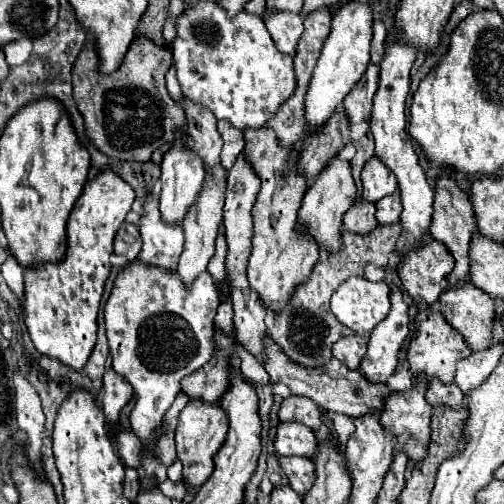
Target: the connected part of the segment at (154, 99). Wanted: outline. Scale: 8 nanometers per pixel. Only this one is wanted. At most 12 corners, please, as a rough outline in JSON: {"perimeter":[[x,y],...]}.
{"perimeter":[[136,35],[104,75],[96,43],[72,85],[86,135],[108,157],[148,161],[186,115],[172,53]]}

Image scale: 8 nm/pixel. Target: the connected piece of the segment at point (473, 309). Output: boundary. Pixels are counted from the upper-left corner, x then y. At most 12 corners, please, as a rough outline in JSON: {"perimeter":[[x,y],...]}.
{"perimeter":[[472,281],[440,295],[440,313],[472,351],[492,341],[494,299]]}

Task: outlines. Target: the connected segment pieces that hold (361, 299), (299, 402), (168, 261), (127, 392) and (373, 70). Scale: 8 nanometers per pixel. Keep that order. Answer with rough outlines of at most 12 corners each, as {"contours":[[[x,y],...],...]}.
{"contours":[[[348,277],[332,313],[354,333],[370,333],[390,311],[386,281]],[[290,395],[278,409],[280,421],[304,423],[312,431],[322,425],[312,399]],[[148,193],[138,229],[138,261],[176,269],[184,245],[180,225],[162,221],[158,197]],[[104,371],[100,403],[108,423],[116,423],[120,409],[132,397],[132,387],[112,371]],[[370,63],[344,99],[352,123],[368,119],[378,87],[378,65]]]}

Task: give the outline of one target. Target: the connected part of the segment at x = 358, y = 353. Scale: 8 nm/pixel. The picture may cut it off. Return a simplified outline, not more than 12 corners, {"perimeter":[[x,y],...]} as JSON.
{"perimeter":[[366,335],[338,339],[332,355],[348,369],[358,369],[368,345]]}

